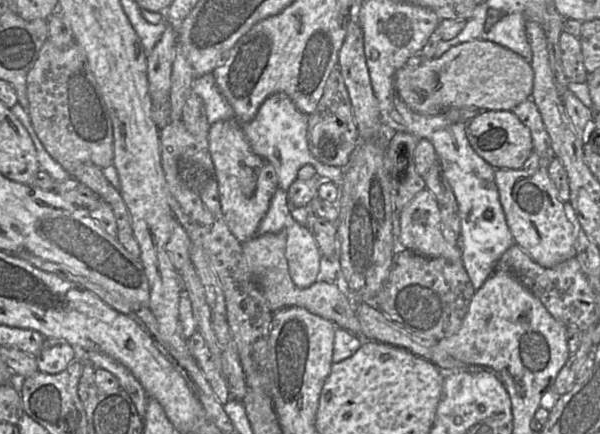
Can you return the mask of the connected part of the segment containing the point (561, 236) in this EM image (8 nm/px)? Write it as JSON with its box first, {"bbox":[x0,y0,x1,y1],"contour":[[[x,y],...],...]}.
{"bbox":[495,157,580,268],"contour":[[[541,157],[537,170],[496,169],[495,183],[515,245],[528,252],[541,266],[552,268],[576,257],[575,241],[580,225],[570,206],[561,201],[549,179],[548,165],[549,161]]]}

